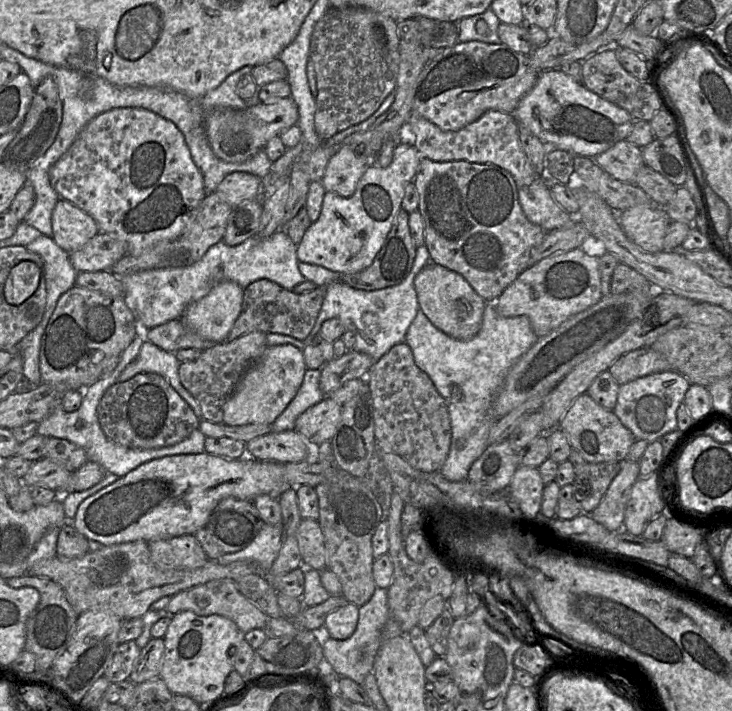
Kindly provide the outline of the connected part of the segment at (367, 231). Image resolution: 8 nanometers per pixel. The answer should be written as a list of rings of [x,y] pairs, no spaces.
[[[400,143],[394,148],[393,160],[388,167],[375,164],[367,167],[351,197],[325,192],[319,218],[311,223],[296,247],[298,261],[322,266],[338,274],[356,273],[369,267],[401,209],[405,186],[413,182],[421,157],[414,145]]]

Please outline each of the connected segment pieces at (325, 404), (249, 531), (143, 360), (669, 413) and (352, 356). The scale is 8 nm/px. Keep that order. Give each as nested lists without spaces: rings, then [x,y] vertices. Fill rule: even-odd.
[[[325,397],[297,418],[294,430],[301,434],[311,446],[331,441],[341,414],[342,406],[331,397]]]
[[[227,497],[213,509],[205,525],[224,553],[245,549],[265,522],[252,501]]]
[[[150,341],[143,343],[137,357],[129,363],[118,377],[118,382],[125,382],[140,373],[157,373],[164,376],[176,392],[192,408],[199,420],[202,418],[202,411],[199,403],[182,385],[178,368],[181,362],[178,361],[173,352],[165,351]]]
[[[663,371],[637,378],[619,386],[613,413],[633,434],[635,440],[648,443],[677,429],[677,409],[683,403],[691,383],[678,372]]]
[[[348,350],[342,357],[334,358],[320,369],[320,388],[325,395],[339,389],[346,381],[366,378],[376,361],[368,354]]]

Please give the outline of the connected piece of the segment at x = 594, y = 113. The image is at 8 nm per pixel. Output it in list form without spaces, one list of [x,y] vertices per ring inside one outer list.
[[[560,69],[541,72],[513,114],[519,125],[528,128],[542,142],[552,142],[559,150],[589,158],[625,140],[635,121],[626,110],[590,91]]]

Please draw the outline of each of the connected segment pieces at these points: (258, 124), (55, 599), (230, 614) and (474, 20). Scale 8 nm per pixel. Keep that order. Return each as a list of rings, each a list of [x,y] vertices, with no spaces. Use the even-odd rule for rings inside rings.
[[[289,98],[259,102],[245,109],[216,108],[205,112],[204,128],[216,157],[229,163],[242,163],[264,149],[268,141],[297,125],[297,105]]]
[[[25,575],[6,581],[12,588],[33,587],[40,593],[40,600],[26,622],[25,650],[35,656],[35,671],[45,671],[67,648],[79,615],[70,605],[63,588],[49,578]]]
[[[217,579],[205,584],[178,592],[171,597],[165,608],[172,614],[180,611],[192,611],[199,616],[220,615],[232,620],[238,628],[246,633],[253,629],[266,630],[268,615],[249,601],[237,588],[237,583],[231,579]]]
[[[489,7],[481,14],[464,18],[458,22],[459,42],[481,41],[500,44],[497,32],[500,24],[500,20]]]

